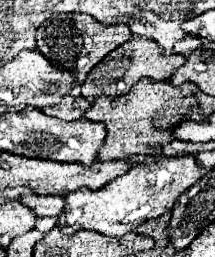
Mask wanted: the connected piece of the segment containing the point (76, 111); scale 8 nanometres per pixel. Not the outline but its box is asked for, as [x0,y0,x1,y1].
[43,95,89,121]

